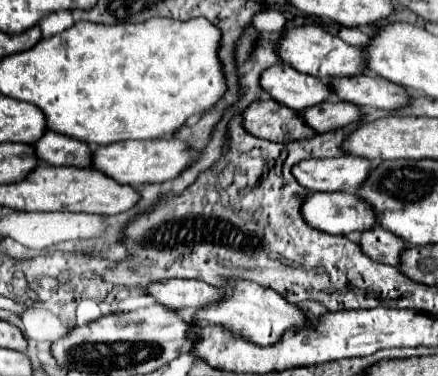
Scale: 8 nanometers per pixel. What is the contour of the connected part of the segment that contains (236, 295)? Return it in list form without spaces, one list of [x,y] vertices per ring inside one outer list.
[[[233,281],[229,289],[231,289],[231,295],[225,301],[197,311],[193,319],[199,325],[203,325],[203,323],[221,325],[229,331],[243,335],[247,341],[253,341],[255,345],[275,345],[277,341],[281,341],[281,337],[285,335],[287,329],[291,329],[291,327],[303,329],[309,323],[307,315],[297,305],[285,301],[285,297],[281,297],[279,293],[265,289],[257,283]]]

